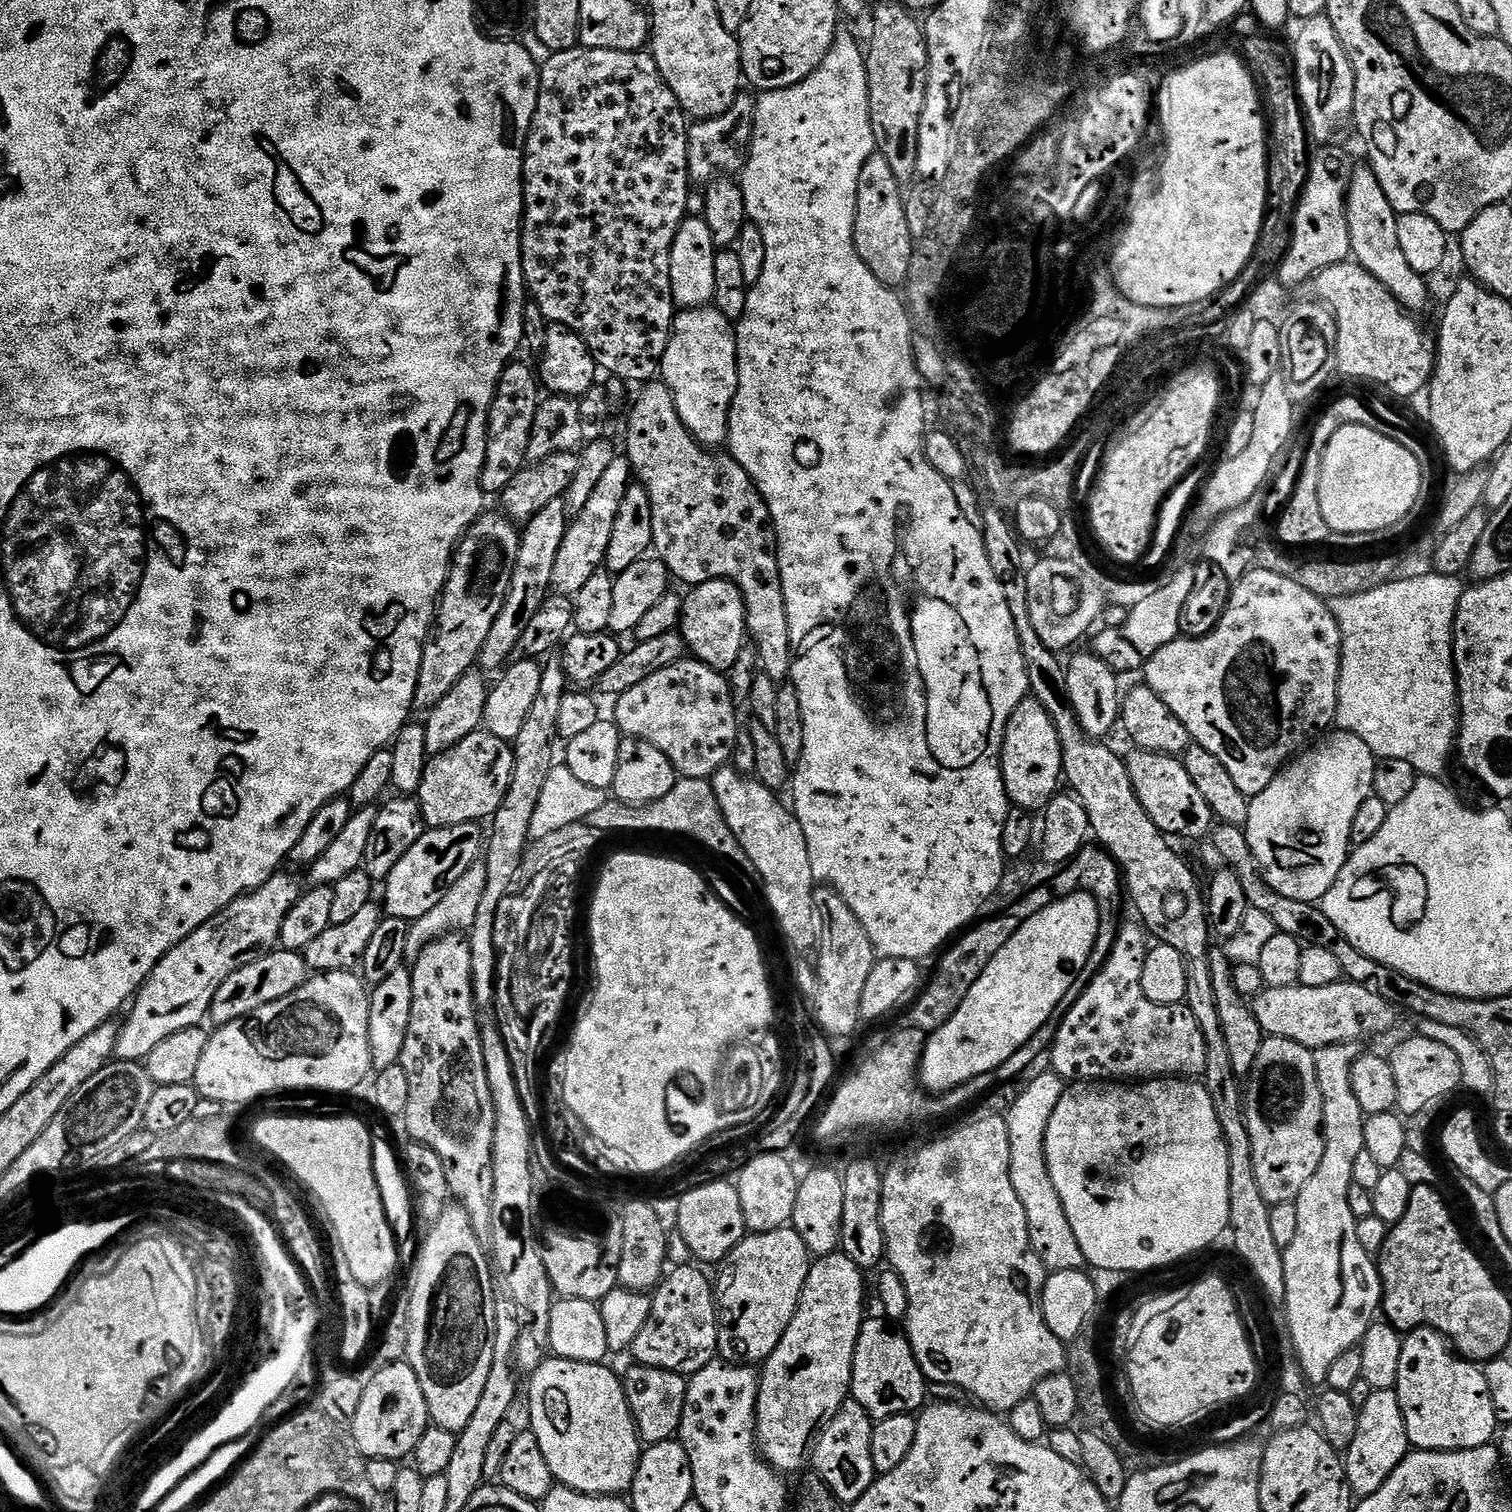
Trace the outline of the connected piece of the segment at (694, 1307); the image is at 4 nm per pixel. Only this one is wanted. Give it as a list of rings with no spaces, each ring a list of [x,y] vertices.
[[[684,1264],[681,1268],[676,1268],[672,1273],[665,1275],[661,1279],[658,1287],[655,1289],[654,1295],[652,1296],[652,1312],[648,1315],[648,1321],[642,1326],[642,1330],[637,1332],[634,1342],[630,1345],[630,1352],[636,1355],[635,1363],[637,1365],[643,1366],[645,1368],[661,1368],[667,1372],[679,1372],[681,1376],[688,1378],[691,1377],[698,1370],[702,1370],[711,1360],[717,1359],[718,1349],[716,1343],[718,1342],[718,1334],[720,1333],[720,1326],[718,1323],[718,1296],[714,1291],[714,1284],[708,1281],[708,1276],[703,1267],[695,1266],[696,1268],[691,1268],[690,1265]]]

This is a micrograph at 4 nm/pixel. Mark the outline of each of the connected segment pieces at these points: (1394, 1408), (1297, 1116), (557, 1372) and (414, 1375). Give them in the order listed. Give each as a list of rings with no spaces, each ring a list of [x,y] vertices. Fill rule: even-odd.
[[[1378,1388],[1370,1394],[1366,1406],[1358,1409],[1358,1430],[1354,1442],[1346,1453],[1346,1471],[1348,1484],[1357,1497],[1363,1498],[1374,1494],[1394,1474],[1410,1451],[1408,1431],[1395,1391],[1391,1388]]]
[[[1268,1036],[1260,1048],[1260,1053],[1256,1059],[1256,1067],[1250,1077],[1252,1083],[1252,1101],[1246,1104],[1246,1119],[1248,1122],[1248,1133],[1252,1139],[1252,1161],[1254,1162],[1254,1174],[1258,1178],[1258,1190],[1262,1190],[1262,1198],[1270,1205],[1278,1204],[1291,1205],[1299,1196],[1300,1192],[1314,1178],[1314,1170],[1322,1162],[1324,1155],[1324,1099],[1322,1098],[1322,1086],[1320,1085],[1320,1076],[1315,1066],[1315,1054],[1313,1049],[1302,1046],[1298,1042],[1290,1042],[1290,1038],[1278,1038],[1277,1036]]]
[[[547,1358],[540,1365],[535,1365],[534,1371],[531,1373],[530,1379],[527,1381],[528,1384],[528,1416],[532,1419],[532,1424],[530,1424],[530,1430],[534,1434],[534,1438],[538,1438],[538,1450],[542,1450],[542,1458],[546,1458],[546,1466],[550,1466],[550,1474],[552,1475],[553,1481],[557,1485],[563,1486],[565,1488],[572,1488],[575,1492],[586,1492],[589,1496],[616,1496],[617,1494],[624,1494],[631,1489],[634,1478],[636,1477],[636,1466],[640,1463],[640,1458],[642,1455],[642,1441],[636,1430],[636,1421],[632,1418],[632,1409],[628,1407],[628,1395],[624,1393],[624,1385],[622,1383],[621,1377],[615,1376],[610,1369],[607,1368],[607,1363],[601,1362],[598,1364],[587,1364],[586,1362],[574,1362],[573,1360],[561,1360],[559,1358]]]
[[[388,1368],[388,1372],[373,1371],[372,1381],[363,1385],[364,1392],[361,1404],[358,1406],[356,1427],[350,1431],[354,1447],[361,1456],[368,1460],[403,1460],[413,1455],[419,1445],[420,1439],[430,1427],[430,1417],[426,1406],[426,1394],[420,1385],[422,1376],[413,1368]]]

